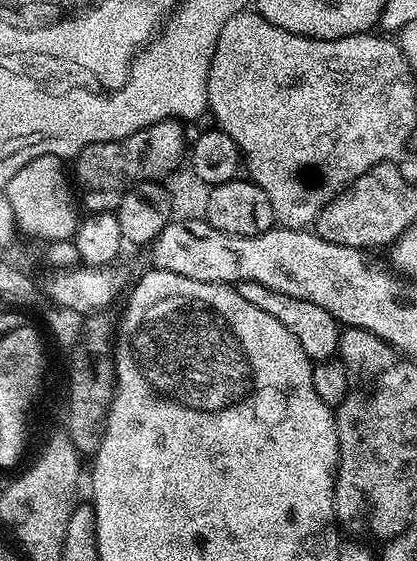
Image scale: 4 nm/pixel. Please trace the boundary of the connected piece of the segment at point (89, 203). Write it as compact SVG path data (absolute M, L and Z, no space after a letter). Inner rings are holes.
M179 120L159 121L150 127L134 131L121 141L90 143L74 158L74 181L82 205L88 213L111 213L122 203L122 195L143 181L163 182L180 164L185 164L189 138L184 138L185 126Z

